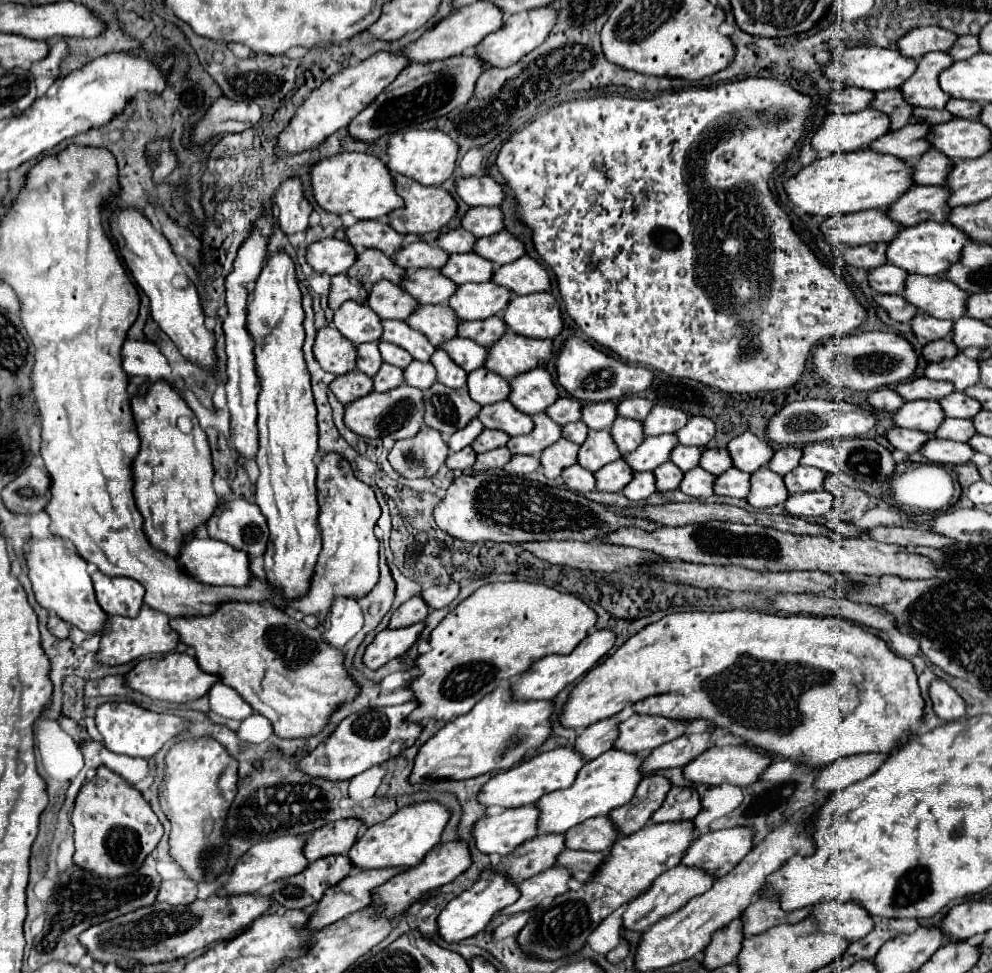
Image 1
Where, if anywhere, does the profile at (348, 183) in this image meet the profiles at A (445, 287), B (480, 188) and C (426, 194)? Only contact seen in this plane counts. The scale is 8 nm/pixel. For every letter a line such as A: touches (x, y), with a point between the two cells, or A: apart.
A: apart
B: apart
C: touches (398, 195)

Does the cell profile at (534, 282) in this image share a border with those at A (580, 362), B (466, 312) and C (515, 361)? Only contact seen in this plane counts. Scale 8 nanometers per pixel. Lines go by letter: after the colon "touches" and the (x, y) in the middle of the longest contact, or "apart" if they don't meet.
A: apart
B: touches (504, 286)
C: apart

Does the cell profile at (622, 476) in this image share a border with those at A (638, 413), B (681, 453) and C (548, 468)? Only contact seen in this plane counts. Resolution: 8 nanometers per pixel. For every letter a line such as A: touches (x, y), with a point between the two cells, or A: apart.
A: apart
B: apart
C: apart

